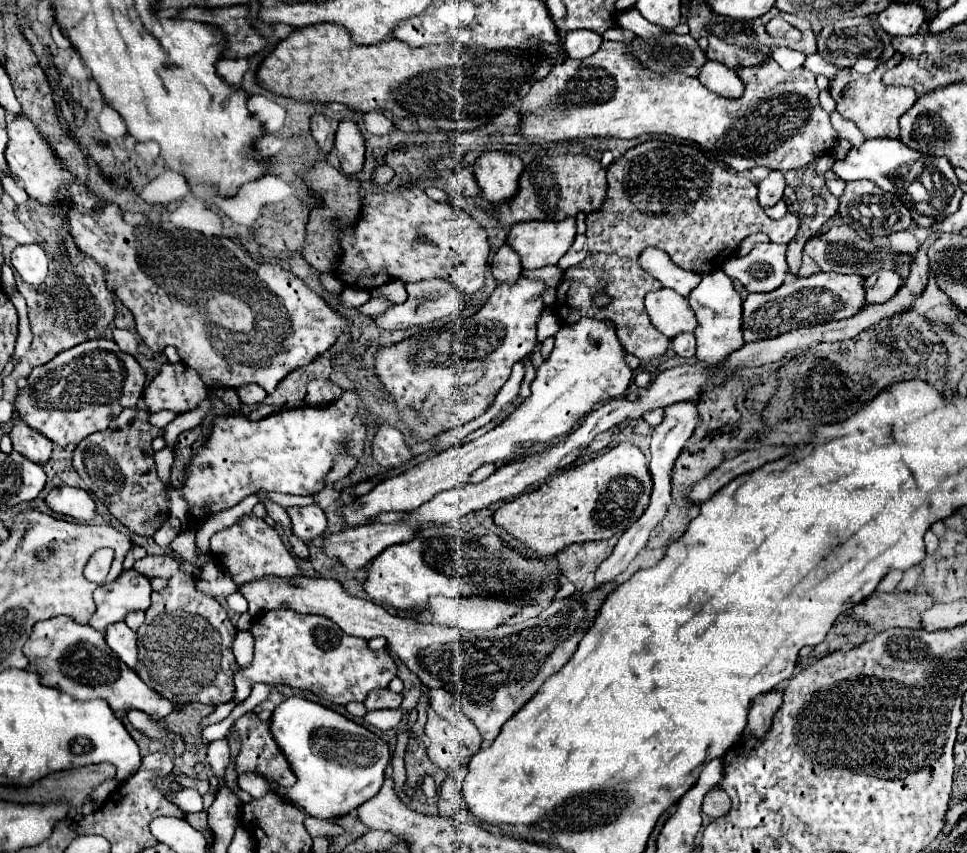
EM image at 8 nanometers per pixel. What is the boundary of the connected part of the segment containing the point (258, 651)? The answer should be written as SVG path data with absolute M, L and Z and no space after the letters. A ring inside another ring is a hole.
M281 607L279 611L267 611L258 619L253 619L251 633L255 637L255 657L253 657L251 665L247 665L235 673L235 697L225 705L217 705L215 711L201 723L201 727L223 721L233 711L233 707L237 703L241 703L249 697L251 687L255 683L269 683L269 685L285 683L291 687L307 689L331 703L347 705L349 701L365 701L369 691L387 687L389 681L397 675L397 667L393 663L393 657L387 653L387 649L371 651L367 647L367 641L363 641L359 637L345 635L343 631L339 631L339 627L335 627L335 623L331 623L329 619L323 619L319 615L301 615L297 611L287 611L287 607Z

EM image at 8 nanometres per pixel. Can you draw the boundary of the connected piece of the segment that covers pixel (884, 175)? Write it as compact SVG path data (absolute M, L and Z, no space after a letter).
M871 139L871 141L865 141L859 149L851 149L845 159L835 161L833 171L837 173L837 177L841 177L841 179L845 179L845 181L869 179L869 181L877 183L883 191L891 191L891 193L899 195L899 193L901 193L899 187L897 187L899 169L901 169L903 165L913 165L913 163L919 161L919 159L921 159L921 153L905 147L899 139Z

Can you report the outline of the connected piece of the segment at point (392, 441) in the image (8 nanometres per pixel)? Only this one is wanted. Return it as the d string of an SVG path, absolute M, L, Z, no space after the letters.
M383 423L373 439L373 457L379 465L387 469L399 469L413 459L411 449L405 443L405 437L395 427Z

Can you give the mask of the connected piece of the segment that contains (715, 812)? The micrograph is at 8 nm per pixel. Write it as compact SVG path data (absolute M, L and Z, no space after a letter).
M711 789L705 799L703 799L703 813L709 817L721 817L729 813L731 809L731 799L723 789Z

